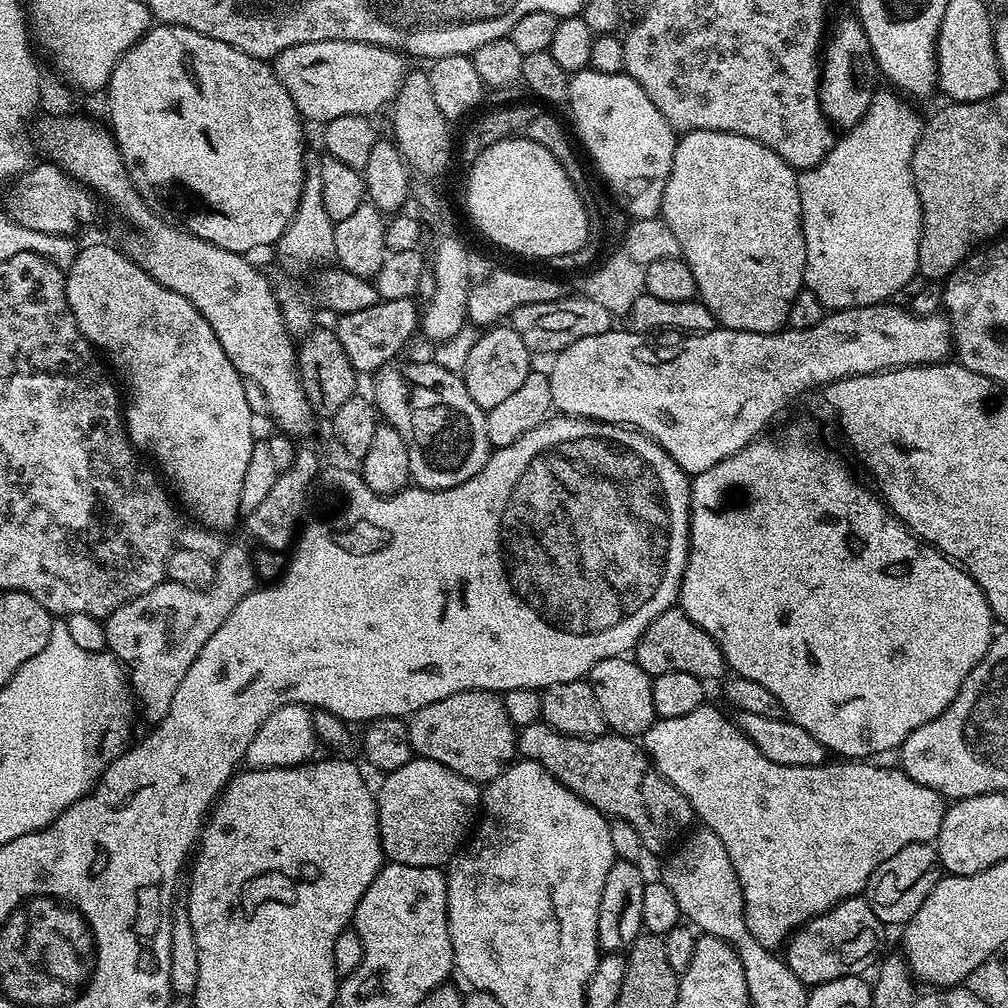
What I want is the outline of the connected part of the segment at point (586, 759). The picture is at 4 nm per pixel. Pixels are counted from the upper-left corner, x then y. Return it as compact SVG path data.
M537 722L519 729L516 751L523 759L538 762L555 780L565 784L571 792L578 794L578 798L597 808L602 815L612 820L630 822L630 826L638 830L638 838L642 838L644 847L649 853L660 852L668 847L671 849L693 827L694 813L690 802L655 768L647 752L635 739L619 734L605 734L591 738L567 736L554 730L549 724Z

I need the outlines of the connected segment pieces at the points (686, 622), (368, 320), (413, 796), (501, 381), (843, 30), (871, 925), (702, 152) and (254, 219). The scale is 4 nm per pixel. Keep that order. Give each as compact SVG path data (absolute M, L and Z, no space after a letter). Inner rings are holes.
M673 606L667 608L642 634L642 638L636 643L634 649L634 659L642 670L646 670L648 675L655 678L662 674L671 672L681 672L682 674L694 674L694 678L705 682L711 682L719 678L723 672L729 671L728 663L724 660L722 650L716 644L702 626L698 626L690 620L680 607Z
M411 299L386 300L376 303L368 310L354 310L350 314L340 316L334 331L338 342L342 342L342 350L346 350L346 358L356 367L357 373L375 374L385 364L393 363L396 355L404 348L404 343L412 336L412 331L418 328L418 308L412 305ZM368 332L372 340L368 340Z
M417 756L412 757L398 770L387 773L383 779L384 782L381 784L380 790L377 789L376 797L379 810L380 841L383 844L385 857L393 863L402 865L439 868L447 865L459 851L479 809L482 800L479 785L475 781L455 774L440 762Z
M492 326L477 335L470 358L466 358L466 366L462 379L470 398L478 402L482 409L498 406L502 401L522 386L522 381L533 371L533 357L530 355L526 342L518 338L518 334L510 326Z
M855 15L840 16L836 25L831 25L822 44L820 70L820 108L837 129L853 128L866 114L872 101L872 95L878 90L878 69L870 42L864 28ZM837 124L837 125L836 125Z
M867 899L844 900L813 920L807 920L792 933L786 944L786 962L805 986L858 976L867 973L867 968L871 969L877 963L880 947L884 944L884 932L885 925L881 924L874 910L870 910Z
M694 130L683 133L677 139L670 178L666 182L664 197L660 203L660 216L668 223L670 230L674 230L674 238L678 238L680 256L686 262L686 266L690 266L690 274L694 274L696 295L708 307L710 314L714 314L719 327L737 328L747 332L778 332L787 325L790 306L805 287L806 238L802 226L802 206L798 194L797 175L797 169L790 167L778 153L770 150L770 146L762 146L762 142L746 138L742 134L718 130Z
M157 23L149 28L148 33L137 44L130 46L130 50L126 50L126 54L122 54L120 60L117 60L108 79L106 95L108 95L109 120L107 123L110 125L112 137L116 139L133 188L144 199L144 204L152 213L206 242L214 242L214 246L222 246L222 250L252 254L255 248L264 248L267 244L268 247L275 245L286 230L290 218L294 218L294 210L298 210L298 198L304 185L306 155L304 156L305 125L302 123L300 111L294 106L282 82L278 82L278 78L272 73L271 63L246 54L226 42L206 38L206 34L198 34L198 30Z

